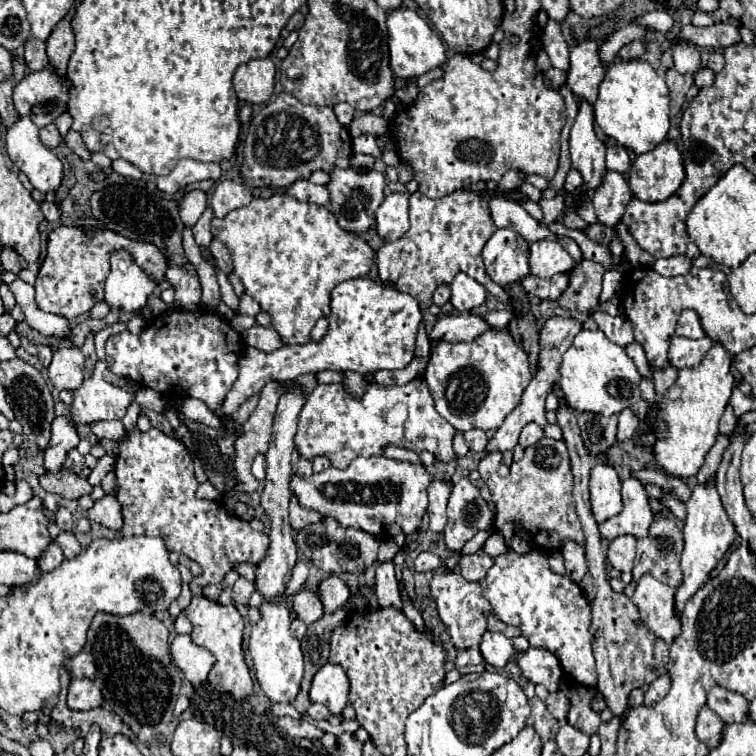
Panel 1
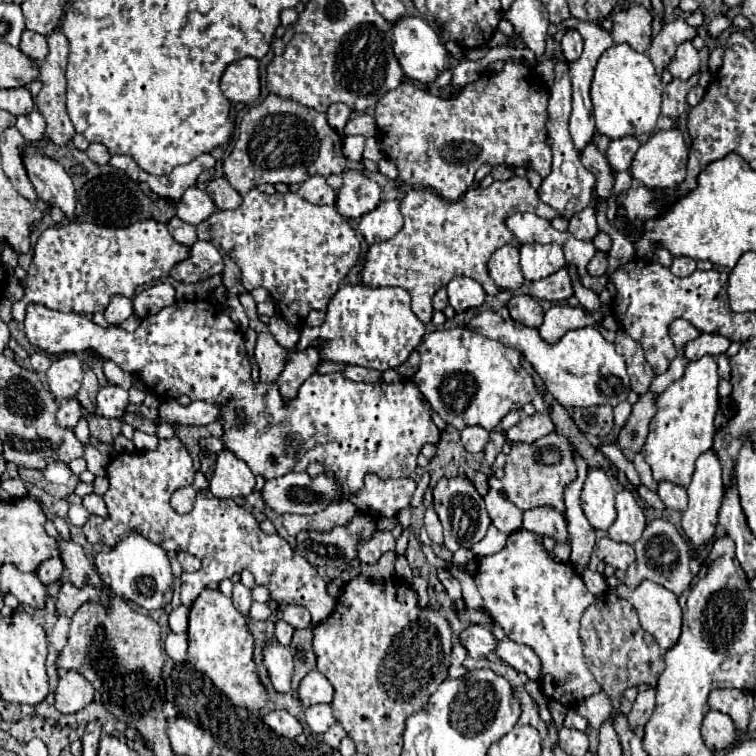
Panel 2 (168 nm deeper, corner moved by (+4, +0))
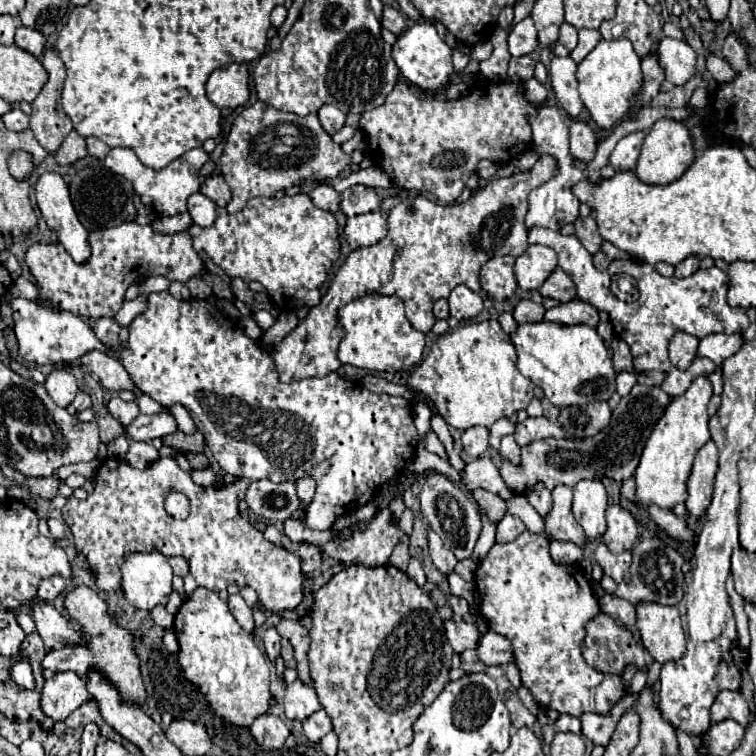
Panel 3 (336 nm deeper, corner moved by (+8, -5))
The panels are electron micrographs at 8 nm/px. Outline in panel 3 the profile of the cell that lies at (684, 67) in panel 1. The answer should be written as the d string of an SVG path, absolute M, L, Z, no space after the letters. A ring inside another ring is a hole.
M670 37L660 39L656 57L664 69L666 81L674 85L684 85L694 75L696 53L692 51L692 47L686 41L678 41Z

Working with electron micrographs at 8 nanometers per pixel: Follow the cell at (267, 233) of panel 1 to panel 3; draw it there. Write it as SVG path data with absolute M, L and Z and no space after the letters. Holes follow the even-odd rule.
M306 193L272 199L254 197L236 215L222 211L212 227L192 225L190 235L194 249L206 251L230 277L240 277L244 283L260 281L280 311L316 307L322 297L320 285L340 257L334 215L318 209Z

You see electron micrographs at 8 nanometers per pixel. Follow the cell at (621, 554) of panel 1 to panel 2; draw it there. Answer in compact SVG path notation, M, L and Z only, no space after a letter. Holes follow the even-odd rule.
M602 538L598 542L598 558L604 564L614 566L616 570L626 570L636 560L636 555L632 545L614 542L610 538Z

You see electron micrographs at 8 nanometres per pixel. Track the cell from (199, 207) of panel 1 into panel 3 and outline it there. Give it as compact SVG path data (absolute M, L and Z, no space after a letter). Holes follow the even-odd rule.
M194 193L188 197L188 211L192 215L192 221L202 227L210 227L218 215L216 203L202 193Z

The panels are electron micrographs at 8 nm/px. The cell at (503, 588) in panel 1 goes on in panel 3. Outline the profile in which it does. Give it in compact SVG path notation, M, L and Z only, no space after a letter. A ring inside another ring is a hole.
M524 531L518 539L514 539L514 541L510 541L510 543L502 543L502 545L496 543L496 545L490 549L490 553L486 555L486 559L478 565L478 571L476 571L476 587L478 587L478 605L480 605L480 613L482 613L482 617L484 617L484 621L486 621L486 625L488 625L490 631L504 635L504 637L512 643L512 649L514 649L514 663L516 663L516 667L518 667L518 671L520 671L522 685L530 689L534 701L536 701L540 707L556 709L558 713L568 713L568 715L574 715L574 717L580 717L580 715L586 713L586 711L590 711L590 713L600 713L600 715L608 715L610 709L612 709L612 705L614 705L616 701L620 701L620 697L624 697L624 693L628 691L628 687L622 685L622 677L620 677L620 675L600 673L600 671L592 669L592 667L584 661L584 657L582 657L582 641L584 641L584 637L586 637L586 629L584 629L584 627L586 627L586 623L588 623L592 617L596 617L596 615L600 613L598 599L596 599L596 595L594 595L594 591L592 591L588 579L584 577L580 565L560 565L560 563L554 563L552 557L550 557L548 547L550 547L550 541L548 541L546 537L536 535L536 533L530 533L530 531Z

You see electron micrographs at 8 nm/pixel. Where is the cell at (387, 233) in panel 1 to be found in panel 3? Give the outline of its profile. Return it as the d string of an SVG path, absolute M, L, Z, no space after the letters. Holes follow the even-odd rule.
M380 211L348 217L344 225L344 235L352 249L376 245L380 239L386 237L386 231L386 215Z

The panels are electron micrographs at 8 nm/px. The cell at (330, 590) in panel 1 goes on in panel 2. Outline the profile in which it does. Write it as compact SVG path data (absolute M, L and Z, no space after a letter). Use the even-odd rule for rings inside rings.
M180 438L158 440L156 450L148 452L124 452L120 454L122 464L110 464L106 474L110 480L110 490L102 496L108 506L108 518L90 516L84 524L84 534L88 542L102 542L114 546L130 532L140 532L154 544L162 546L166 552L188 552L200 558L202 568L198 574L184 576L182 582L182 604L192 606L196 596L204 588L218 588L220 580L232 578L242 570L250 570L258 586L266 586L272 600L284 604L302 604L312 614L312 624L322 624L336 608L336 598L328 594L326 578L306 562L282 536L264 534L250 512L240 508L234 500L214 498L208 490L196 496L194 510L188 514L178 514L170 506L170 496L182 486L194 482L192 458Z

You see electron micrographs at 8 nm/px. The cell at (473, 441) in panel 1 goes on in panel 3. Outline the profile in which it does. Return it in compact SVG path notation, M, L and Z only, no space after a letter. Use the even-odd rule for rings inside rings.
M470 427L462 433L462 445L464 445L464 451L470 455L470 457L480 457L486 453L486 449L490 447L488 445L488 429L486 427Z

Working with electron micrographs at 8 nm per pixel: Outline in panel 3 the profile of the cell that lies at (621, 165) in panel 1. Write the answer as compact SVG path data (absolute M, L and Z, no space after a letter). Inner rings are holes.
M634 131L634 133L622 137L616 143L616 147L614 147L612 155L610 155L610 165L614 169L634 169L644 137L646 137L644 131Z

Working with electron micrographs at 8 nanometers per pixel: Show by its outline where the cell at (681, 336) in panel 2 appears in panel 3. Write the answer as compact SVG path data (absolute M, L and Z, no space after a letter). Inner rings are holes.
M676 333L670 341L670 361L676 369L686 371L690 367L690 363L696 359L696 349L698 349L698 339L694 335L688 333Z

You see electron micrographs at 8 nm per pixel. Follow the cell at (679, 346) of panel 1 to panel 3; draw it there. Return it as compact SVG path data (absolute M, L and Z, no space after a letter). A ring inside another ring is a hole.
M712 333L700 341L698 357L708 357L714 363L722 363L744 345L742 333Z

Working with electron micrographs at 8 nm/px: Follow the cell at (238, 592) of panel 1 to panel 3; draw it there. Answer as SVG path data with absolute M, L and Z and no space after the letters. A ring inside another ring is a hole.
M230 595L228 597L228 607L230 607L230 611L232 611L232 615L236 617L236 621L240 623L240 627L246 631L246 633L250 633L250 635L254 635L254 619L252 619L252 609L244 603L244 599L240 597L240 595Z

